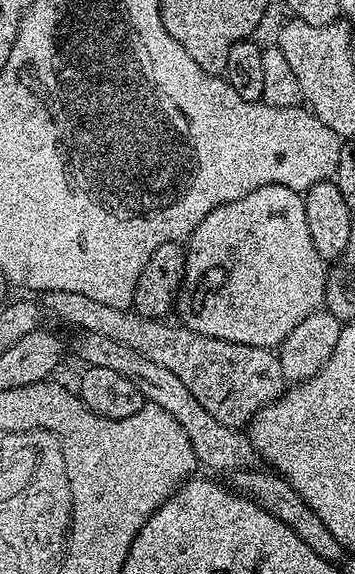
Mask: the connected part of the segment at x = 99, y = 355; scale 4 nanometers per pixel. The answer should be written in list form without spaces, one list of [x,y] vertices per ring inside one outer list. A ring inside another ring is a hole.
[[[78,331],[74,340],[69,340],[68,347],[71,352],[75,351],[80,358],[90,367],[103,367],[104,369],[116,369],[116,373],[124,373],[128,381],[136,385],[146,403],[160,405],[160,409],[168,409],[176,421],[180,421],[180,429],[188,433],[188,441],[192,441],[195,460],[214,471],[229,473],[243,469],[254,469],[259,466],[260,456],[250,443],[249,434],[243,433],[237,427],[220,425],[192,393],[169,369],[164,365],[156,365],[156,361],[150,361],[144,357],[144,353],[136,353],[136,349],[128,349],[128,345],[120,345],[120,341],[108,341],[108,337],[93,335],[87,331]]]

